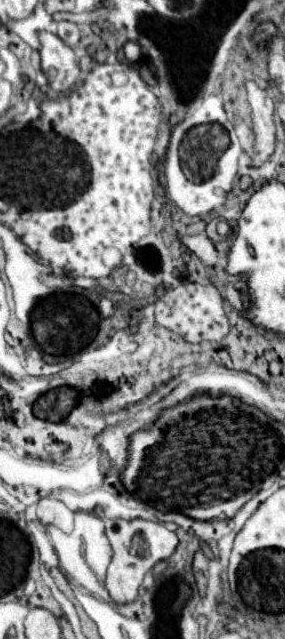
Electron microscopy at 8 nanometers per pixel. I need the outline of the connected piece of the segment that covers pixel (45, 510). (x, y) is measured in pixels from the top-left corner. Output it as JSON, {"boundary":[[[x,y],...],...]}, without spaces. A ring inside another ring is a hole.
{"boundary":[[[43,498],[37,504],[37,516],[43,524],[51,524],[61,528],[63,532],[71,532],[71,510],[59,502],[59,500],[51,500],[51,498]]]}

